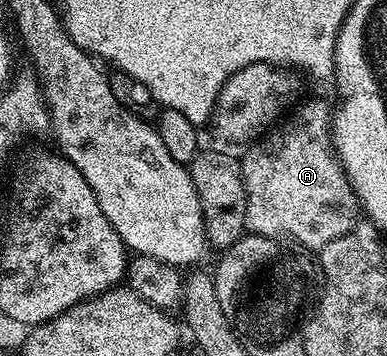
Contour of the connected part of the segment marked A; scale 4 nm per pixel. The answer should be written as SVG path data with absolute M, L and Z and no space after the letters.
M321 97L303 101L288 114L289 118L286 116L280 123L274 124L264 136L254 140L246 148L250 149L246 151L245 157L240 158L241 178L245 184L245 223L248 232L258 237L290 237L305 249L320 251L327 243L352 233L359 224L363 209L345 168L341 166L341 160L333 151L331 105Z

